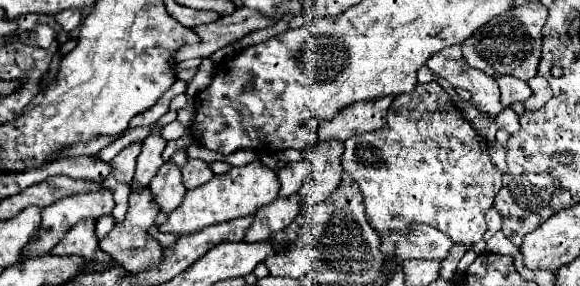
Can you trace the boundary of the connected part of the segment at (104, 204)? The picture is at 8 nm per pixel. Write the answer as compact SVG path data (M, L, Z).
M103 189L103 191L97 191L97 193L79 193L79 195L71 195L71 197L65 197L65 199L59 199L59 203L55 201L51 207L45 207L41 209L41 225L35 233L35 237L27 243L27 247L23 247L23 253L21 253L21 263L31 259L31 257L41 257L45 253L51 253L51 249L63 239L63 235L75 225L75 223L81 223L81 221L87 221L87 219L93 219L97 221L99 217L103 215L109 215L113 211L113 195L111 191Z

